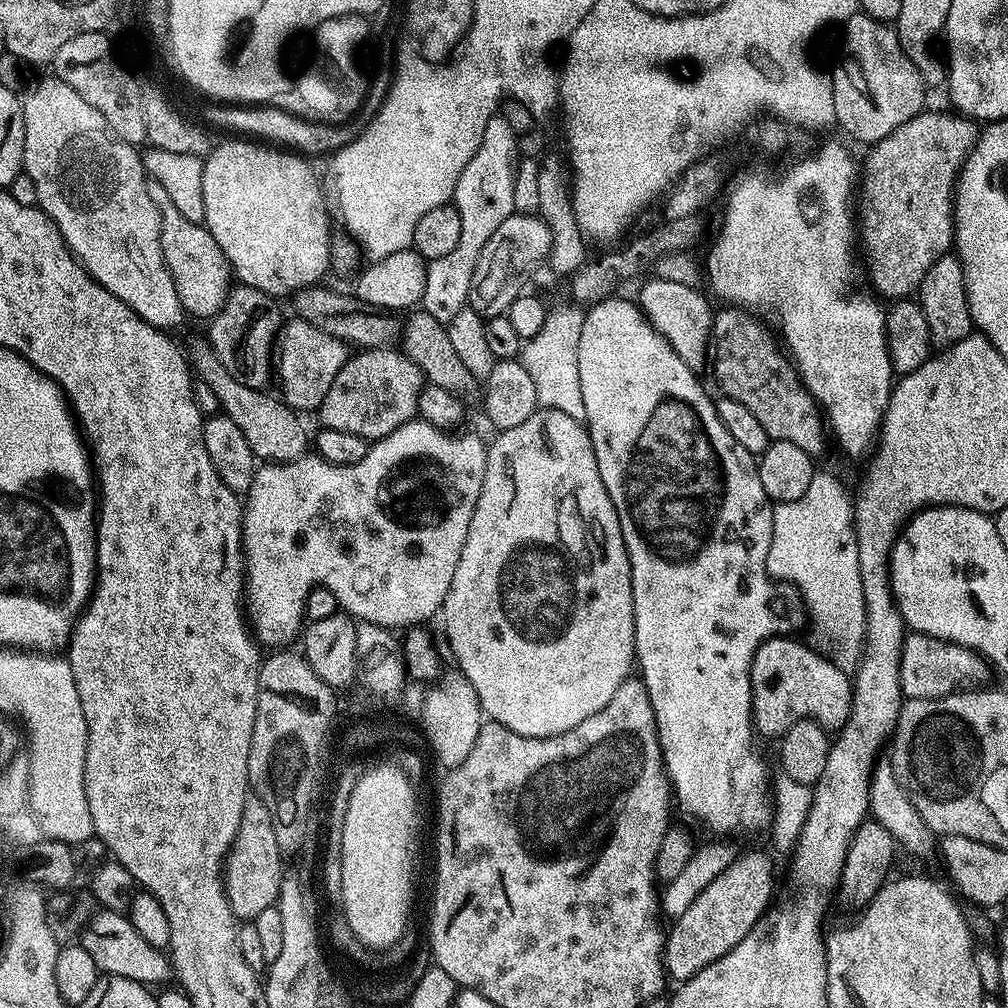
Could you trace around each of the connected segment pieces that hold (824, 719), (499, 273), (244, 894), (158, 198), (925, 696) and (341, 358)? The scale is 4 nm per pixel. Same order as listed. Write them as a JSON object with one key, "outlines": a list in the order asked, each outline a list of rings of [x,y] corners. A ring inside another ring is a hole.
{"outlines":[[[[773,638],[765,640],[754,654],[754,658],[752,659],[752,723],[759,735],[761,732],[764,736],[779,737],[787,728],[794,726],[794,722],[798,722],[799,720],[814,720],[816,723],[822,725],[825,730],[839,730],[844,727],[844,723],[848,721],[852,713],[853,681],[850,679],[849,673],[838,670],[838,666],[834,666],[827,655],[821,654],[819,651],[817,652],[812,648],[807,648],[804,644],[799,644],[796,638]]],[[[513,214],[506,218],[482,248],[470,282],[468,304],[483,318],[505,315],[514,298],[525,291],[524,283],[532,271],[547,261],[551,248],[552,235],[539,215]]],[[[249,794],[242,810],[242,822],[236,831],[236,837],[222,865],[224,893],[228,896],[228,904],[237,921],[255,921],[262,910],[273,907],[280,897],[280,859],[282,853],[278,846],[278,838],[274,838],[274,826],[270,810],[255,794]]],[[[151,178],[146,179],[146,194],[150,194],[154,206],[158,206],[162,254],[174,278],[174,290],[178,290],[178,298],[185,313],[189,317],[216,316],[226,302],[230,285],[234,280],[232,266],[228,263],[226,254],[222,254],[218,242],[214,242],[214,238],[203,224],[195,224],[190,222],[190,218],[182,218],[181,212],[166,195],[162,182]]],[[[909,631],[904,637],[904,649],[900,659],[900,690],[910,700],[933,700],[939,696],[951,696],[961,687],[963,680],[968,680],[972,672],[976,672],[982,665],[982,660],[971,648],[963,648],[957,644],[947,644],[945,640],[939,640],[933,636],[927,636],[921,632]]],[[[292,318],[289,324],[287,321],[281,327],[274,348],[278,353],[274,372],[280,375],[279,395],[285,404],[300,414],[305,414],[311,408],[312,411],[319,409],[322,398],[326,398],[326,390],[330,390],[338,370],[342,370],[350,355],[347,343],[299,318]]]]}

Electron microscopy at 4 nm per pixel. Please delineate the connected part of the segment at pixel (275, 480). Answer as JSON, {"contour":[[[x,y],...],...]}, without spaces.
{"contour":[[[413,418],[407,420],[402,426],[398,426],[398,430],[394,430],[389,436],[383,436],[381,440],[375,441],[375,443],[369,447],[367,454],[362,458],[362,462],[354,462],[353,464],[332,464],[328,460],[324,460],[318,454],[305,454],[300,459],[292,460],[288,463],[268,462],[263,466],[257,467],[250,490],[246,493],[246,499],[242,504],[242,551],[246,561],[246,616],[254,625],[254,630],[262,630],[262,632],[274,634],[278,626],[276,626],[276,624],[270,624],[270,616],[280,614],[280,612],[276,612],[276,608],[284,608],[284,636],[286,636],[286,634],[294,628],[294,624],[302,624],[305,621],[304,603],[308,595],[312,592],[312,589],[317,586],[330,590],[334,594],[337,605],[357,621],[365,624],[377,624],[389,630],[408,630],[413,626],[423,625],[425,623],[423,620],[430,619],[435,612],[437,615],[437,613],[443,609],[444,599],[450,590],[450,581],[454,578],[454,569],[458,566],[458,558],[462,558],[462,546],[466,546],[466,530],[470,530],[470,518],[474,518],[474,506],[478,506],[478,494],[482,494],[482,482],[486,474],[486,458],[488,457],[485,441],[480,441],[478,437],[448,435],[452,434],[449,434],[445,429],[436,427],[435,424],[429,424],[428,421],[423,418]]]}

